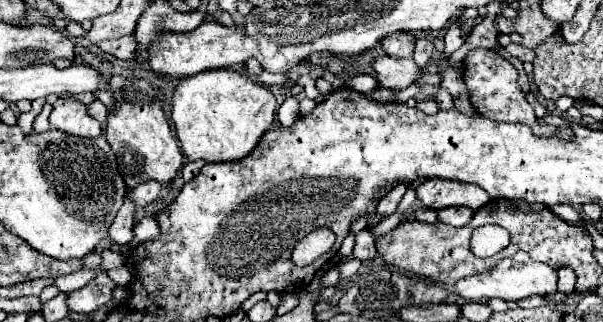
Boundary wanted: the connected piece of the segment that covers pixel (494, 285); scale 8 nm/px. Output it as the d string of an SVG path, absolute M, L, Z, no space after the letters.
M516 252L510 258L504 258L492 272L480 274L480 276L468 276L460 282L454 284L454 292L458 292L464 300L470 302L480 302L482 298L502 298L508 302L518 302L522 298L528 296L546 296L546 294L554 294L556 292L556 284L558 284L558 272L554 268L548 268L548 264L540 264L536 260L532 260L526 252Z

